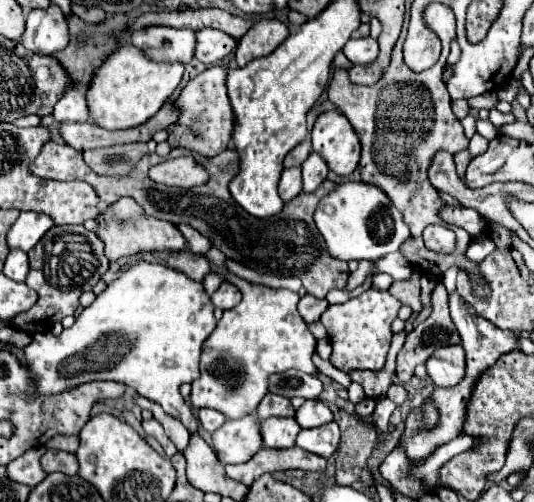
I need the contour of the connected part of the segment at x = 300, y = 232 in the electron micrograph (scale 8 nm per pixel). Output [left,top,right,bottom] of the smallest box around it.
[29,142,349,298]

